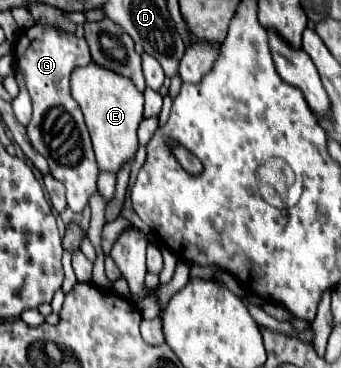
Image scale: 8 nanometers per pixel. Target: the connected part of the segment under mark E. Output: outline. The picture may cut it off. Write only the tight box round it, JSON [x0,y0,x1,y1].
[72,63,144,173]

